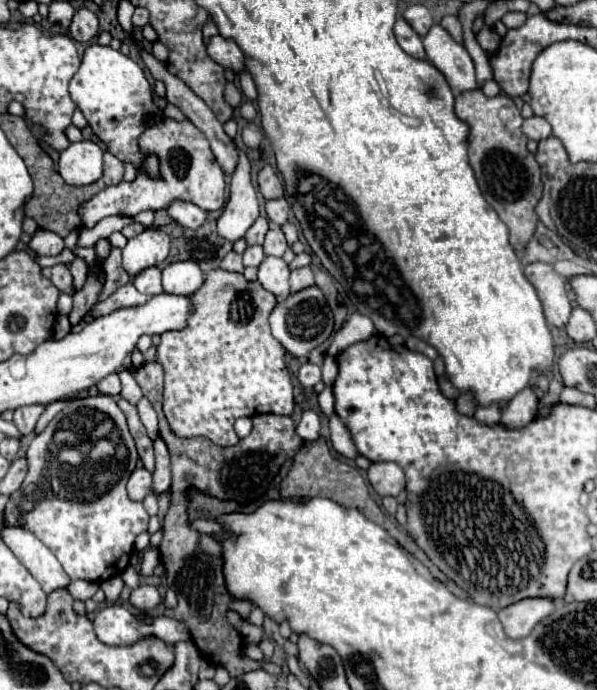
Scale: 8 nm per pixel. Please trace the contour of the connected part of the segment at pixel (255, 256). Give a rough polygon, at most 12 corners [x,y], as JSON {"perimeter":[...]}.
{"perimeter":[[251,245],[243,253],[243,265],[257,267],[263,259],[261,245]]}

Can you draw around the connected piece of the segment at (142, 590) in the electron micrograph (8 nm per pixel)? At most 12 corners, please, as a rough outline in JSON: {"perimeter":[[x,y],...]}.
{"perimeter":[[153,585],[131,591],[129,603],[137,611],[151,611],[161,603]]}

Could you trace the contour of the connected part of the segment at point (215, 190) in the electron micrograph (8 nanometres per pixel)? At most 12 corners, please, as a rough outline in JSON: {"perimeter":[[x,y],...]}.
{"perimeter":[[165,119],[141,135],[161,179],[99,191],[81,203],[85,229],[189,201],[225,205],[225,173],[191,121]]}

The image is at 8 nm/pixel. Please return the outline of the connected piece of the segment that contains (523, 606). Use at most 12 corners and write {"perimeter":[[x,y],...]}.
{"perimeter":[[531,597],[499,611],[505,633],[527,637],[555,609],[549,597]]}

